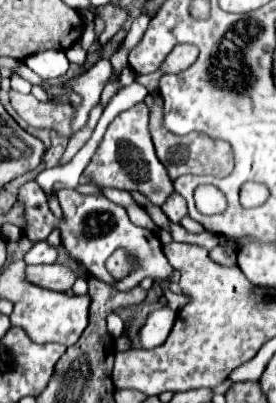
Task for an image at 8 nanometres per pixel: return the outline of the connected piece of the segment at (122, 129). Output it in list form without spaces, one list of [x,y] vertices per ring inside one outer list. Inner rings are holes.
[[[137,104],[131,110],[121,112],[109,126],[103,140],[99,142],[91,162],[83,170],[95,186],[119,188],[127,192],[141,192],[151,204],[161,206],[173,192],[173,182],[165,172],[165,166],[157,160],[151,134],[147,128],[149,110],[145,104]]]

